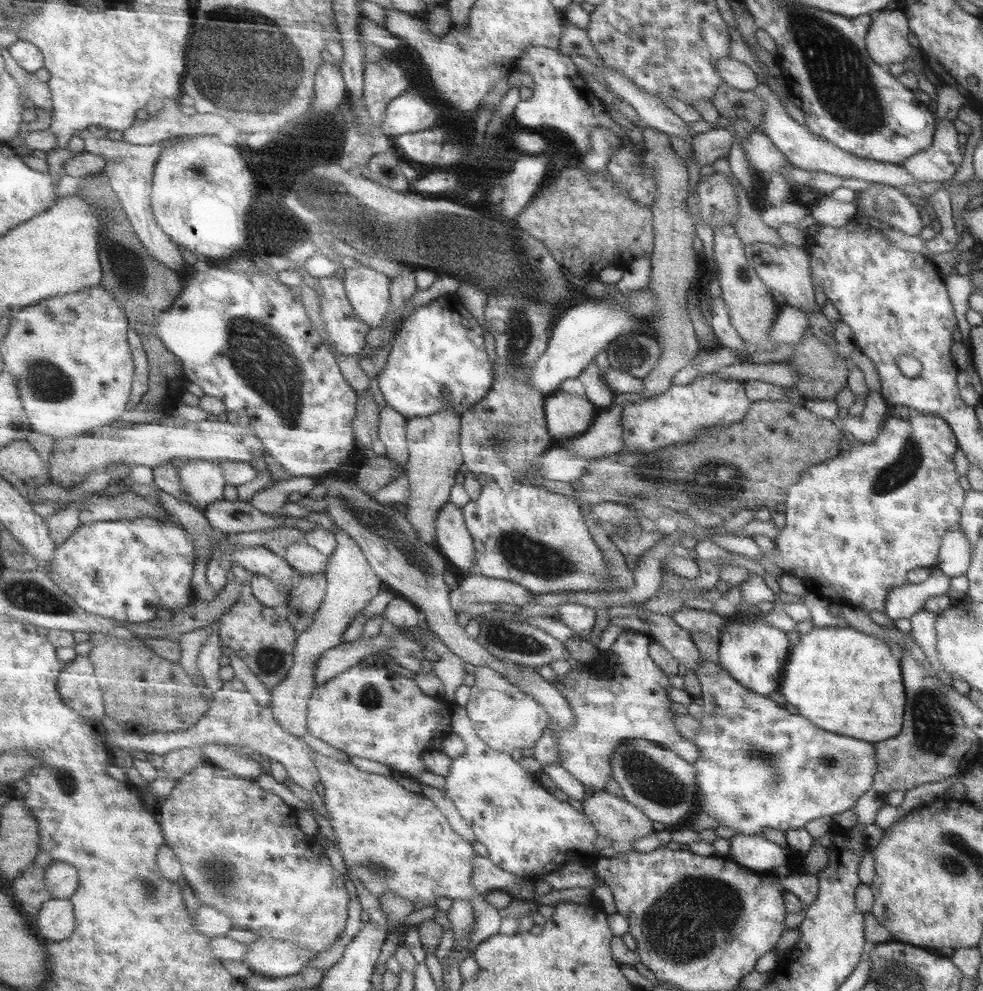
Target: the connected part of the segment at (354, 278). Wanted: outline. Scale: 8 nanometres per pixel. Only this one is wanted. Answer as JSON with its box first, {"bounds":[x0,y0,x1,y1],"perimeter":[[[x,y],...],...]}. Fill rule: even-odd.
{"bounds":[345,265,393,326],"perimeter":[[[364,265],[349,269],[345,282],[347,291],[358,316],[371,326],[384,326],[391,312],[393,278]]]}

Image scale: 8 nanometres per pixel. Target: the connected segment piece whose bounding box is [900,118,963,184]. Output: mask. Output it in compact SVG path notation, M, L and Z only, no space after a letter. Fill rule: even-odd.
M941 118L936 124L932 144L900 166L917 180L917 184L950 180L963 163L958 134L952 119Z

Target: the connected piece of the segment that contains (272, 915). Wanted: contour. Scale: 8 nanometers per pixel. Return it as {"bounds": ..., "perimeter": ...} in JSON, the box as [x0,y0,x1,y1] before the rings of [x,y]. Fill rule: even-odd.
{"bounds":[158,762,352,955],"perimeter":[[[211,762],[198,766],[184,775],[179,780],[179,783],[173,787],[168,797],[163,798],[158,814],[162,820],[164,832],[167,835],[167,844],[173,846],[178,853],[180,862],[184,865],[184,877],[194,888],[195,894],[201,903],[218,907],[222,912],[231,916],[237,928],[255,930],[264,938],[274,937],[292,941],[305,949],[312,949],[318,955],[326,952],[340,938],[340,934],[346,930],[348,918],[350,918],[350,902],[352,900],[350,899],[350,890],[346,886],[346,878],[332,864],[330,856],[326,853],[327,848],[318,846],[315,842],[315,837],[306,834],[302,830],[300,818],[298,818],[299,811],[299,809],[290,806],[282,796],[264,790],[256,783],[256,780],[238,776],[234,771],[222,768],[220,765]]]}

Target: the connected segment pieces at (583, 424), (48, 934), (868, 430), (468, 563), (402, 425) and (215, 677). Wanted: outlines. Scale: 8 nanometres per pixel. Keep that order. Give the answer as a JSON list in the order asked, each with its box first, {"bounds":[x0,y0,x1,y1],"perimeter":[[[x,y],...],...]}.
[{"bounds":[547,390,598,440],"perimeter":[[[560,390],[547,398],[549,428],[557,440],[576,438],[587,433],[598,413],[598,407],[586,396]]]},{"bounds":[35,899,78,942],"perimeter":[[[71,899],[48,900],[38,915],[35,929],[47,942],[68,940],[77,931],[78,915]]]},{"bounds":[836,392,889,442],"perimeter":[[[869,392],[865,410],[860,417],[850,417],[846,420],[836,420],[840,432],[852,434],[855,441],[871,442],[876,440],[884,421],[889,418],[888,406],[878,392]]]},{"bounds":[438,502,476,572],"perimeter":[[[449,502],[438,518],[440,550],[457,567],[471,572],[476,562],[476,543],[464,509]]]},{"bounds":[380,402,411,467],"perimeter":[[[388,402],[386,404],[382,413],[382,423],[380,423],[381,440],[388,448],[389,457],[406,467],[411,459],[409,445],[409,422],[411,420]]]},{"bounds":[199,630,226,693],"perimeter":[[[219,630],[213,632],[199,655],[199,663],[205,678],[206,689],[212,693],[220,692],[226,683],[223,673],[225,652],[222,640],[223,636]]]}]

